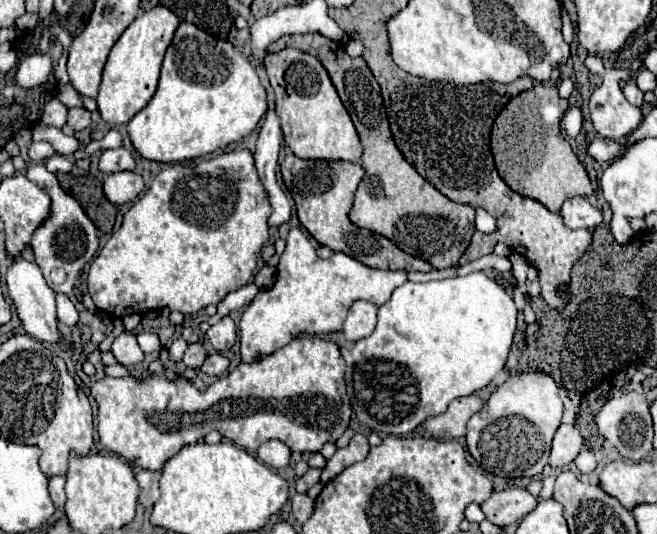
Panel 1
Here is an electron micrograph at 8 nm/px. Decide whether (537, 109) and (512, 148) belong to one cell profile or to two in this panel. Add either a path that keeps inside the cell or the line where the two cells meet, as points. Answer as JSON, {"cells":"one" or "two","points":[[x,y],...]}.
{"cells":"one","points":[[527,131]]}

